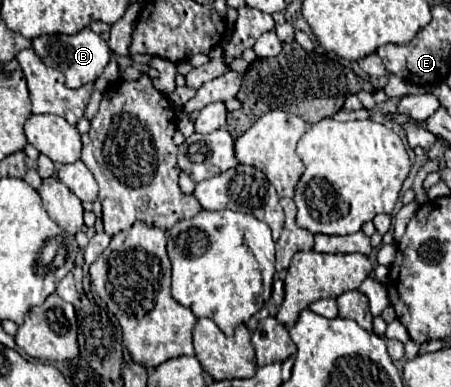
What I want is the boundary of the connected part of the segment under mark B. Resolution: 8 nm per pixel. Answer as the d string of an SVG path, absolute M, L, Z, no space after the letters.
M90 27L82 29L80 33L74 33L74 35L44 35L44 37L36 37L32 41L32 49L42 57L42 61L52 67L52 69L58 69L64 73L66 77L66 87L70 89L76 89L76 87L82 87L86 83L94 83L100 73L104 71L106 63L110 61L110 49L108 49L108 43L96 35Z

